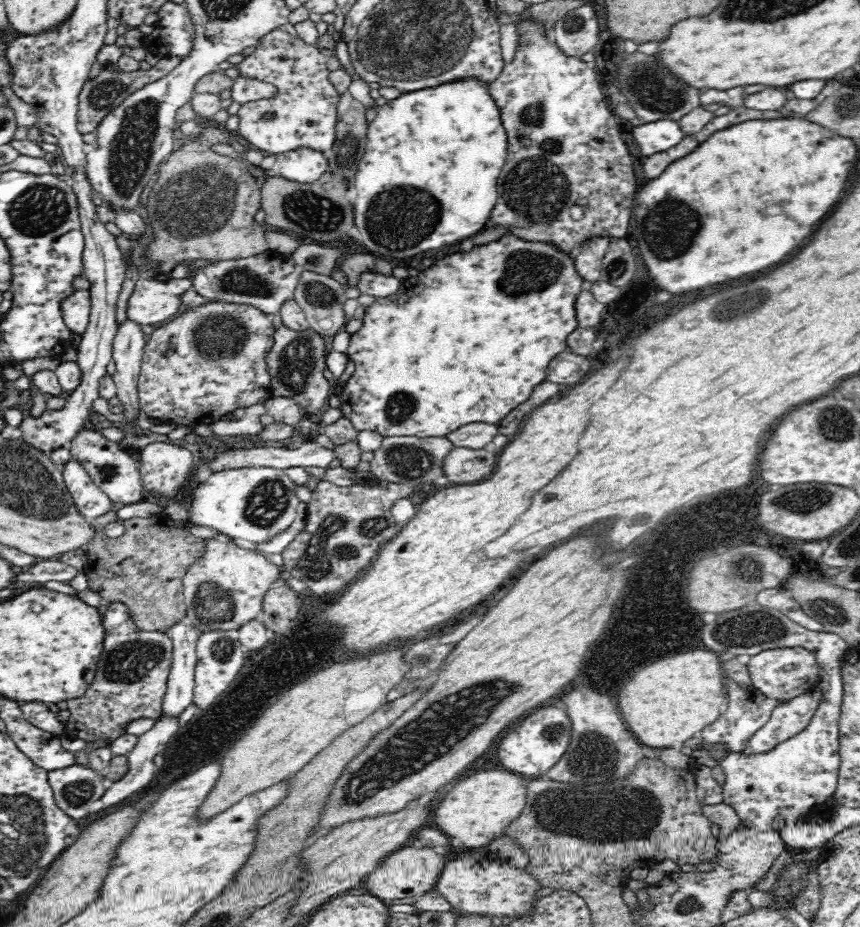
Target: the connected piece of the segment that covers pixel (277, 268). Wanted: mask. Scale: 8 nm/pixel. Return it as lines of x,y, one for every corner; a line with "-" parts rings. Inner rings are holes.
268,250
248,258
211,261
200,266
191,279
193,289
210,301
252,305
273,316
280,312
286,300
294,299
295,288
304,271
291,255

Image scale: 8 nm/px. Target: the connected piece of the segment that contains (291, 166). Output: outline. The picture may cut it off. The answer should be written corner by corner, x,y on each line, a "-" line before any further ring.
298,148
278,154
276,160
276,171
280,176
299,184
311,184
330,170
325,154
310,148

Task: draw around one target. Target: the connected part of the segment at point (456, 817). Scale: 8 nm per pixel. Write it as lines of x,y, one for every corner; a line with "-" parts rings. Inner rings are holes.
484,770
478,772
470,778
466,778
464,782
456,784
440,802
440,806
434,812
434,822
438,824
438,828
442,828
442,832
459,844
463,849
474,849
486,847
493,840
504,835
504,830
510,826
512,820
516,820
520,816
520,812
526,806
526,780
518,774
512,774
512,771
504,772
504,770

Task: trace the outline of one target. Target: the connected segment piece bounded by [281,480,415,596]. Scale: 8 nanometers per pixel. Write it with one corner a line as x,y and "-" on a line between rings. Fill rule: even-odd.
320,481
312,491
311,499
307,504
309,513
306,518
306,528
298,534
289,546
282,552
283,568
285,574
306,583
318,596
337,594
344,590
350,582
354,582
372,564
377,557
378,550
386,542
390,542
391,536
398,530
398,525
392,514
392,505
401,498
408,498
415,488
402,483
388,483
386,487
377,484
350,486
336,486
329,481

